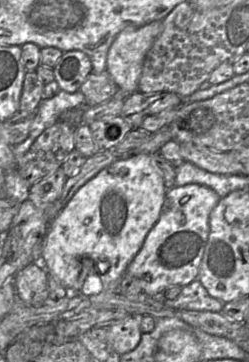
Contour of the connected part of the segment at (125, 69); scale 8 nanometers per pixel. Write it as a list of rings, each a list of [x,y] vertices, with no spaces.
[[[153,21],[139,28],[124,30],[109,48],[106,72],[124,95],[137,91],[145,57],[162,32],[162,24],[162,21]]]

